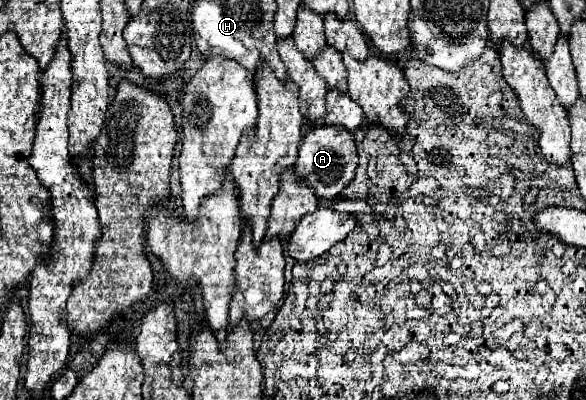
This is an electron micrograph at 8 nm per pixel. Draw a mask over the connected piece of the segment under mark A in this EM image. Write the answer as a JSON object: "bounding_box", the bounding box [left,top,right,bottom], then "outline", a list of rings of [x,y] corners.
{"bounding_box":[294,127,358,199],"outline":[[[312,127],[298,147],[298,159],[294,165],[296,177],[308,183],[312,191],[316,191],[318,199],[336,199],[340,191],[354,179],[354,171],[358,165],[358,153],[354,135],[344,131],[344,127]]]}

